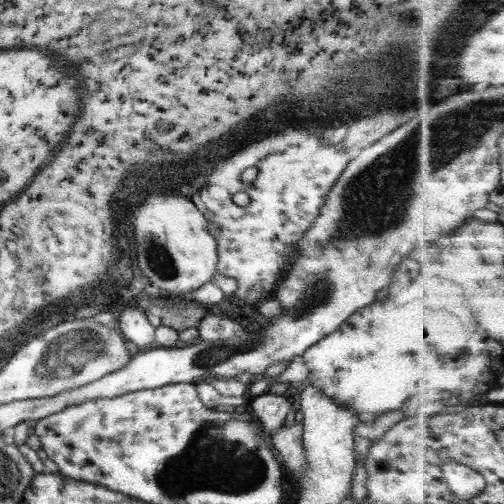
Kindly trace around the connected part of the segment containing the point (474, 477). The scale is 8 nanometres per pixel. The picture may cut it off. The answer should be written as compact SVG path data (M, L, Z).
M445 462L445 480L449 480L449 488L453 488L453 494L461 496L463 500L479 496L487 486L485 478L479 472L459 462Z

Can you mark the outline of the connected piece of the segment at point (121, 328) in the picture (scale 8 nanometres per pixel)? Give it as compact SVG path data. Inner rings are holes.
M125 308L121 316L115 319L114 326L125 340L137 347L137 350L143 350L153 343L154 328L147 321L145 312L139 308Z

